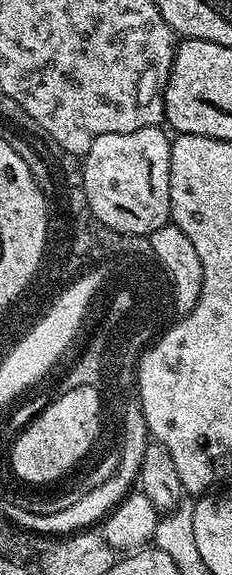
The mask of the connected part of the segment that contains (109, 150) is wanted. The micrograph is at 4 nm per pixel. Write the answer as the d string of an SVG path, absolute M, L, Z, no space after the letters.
M160 127L135 130L131 134L103 134L91 142L91 150L87 150L83 157L83 165L79 173L86 178L89 198L93 208L107 210L109 206L121 204L121 194L125 194L125 231L131 238L148 238L155 230L170 223L169 214L169 171L171 158L169 157L170 137L161 133Z

